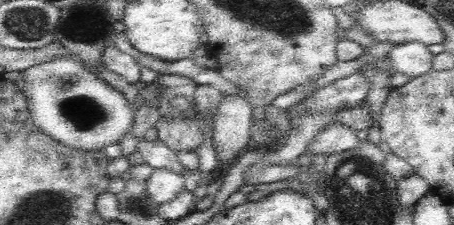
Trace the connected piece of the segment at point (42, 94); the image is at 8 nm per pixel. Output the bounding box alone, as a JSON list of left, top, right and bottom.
[22,55,134,151]

